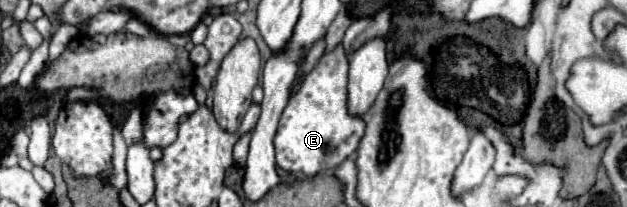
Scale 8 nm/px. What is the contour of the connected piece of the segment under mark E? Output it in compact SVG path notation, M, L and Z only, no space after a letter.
M337 44L331 52L325 52L317 66L305 76L303 90L291 96L287 108L281 114L279 128L275 134L277 166L295 174L315 176L319 172L329 172L339 166L347 156L351 156L363 134L365 120L361 116L349 114L347 100L347 66L349 56L343 44Z

